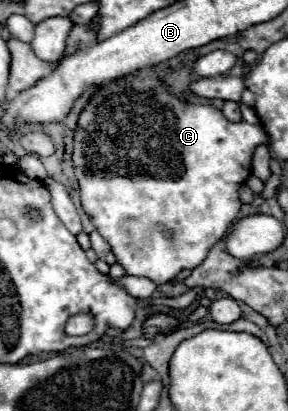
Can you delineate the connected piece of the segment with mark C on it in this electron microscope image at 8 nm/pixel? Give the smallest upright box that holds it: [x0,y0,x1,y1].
[73,70,269,284]

